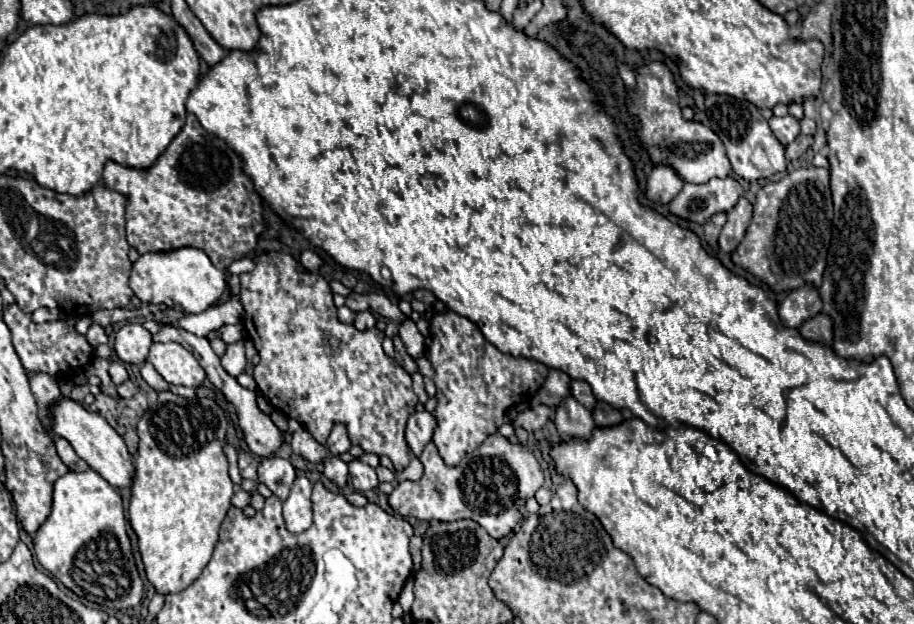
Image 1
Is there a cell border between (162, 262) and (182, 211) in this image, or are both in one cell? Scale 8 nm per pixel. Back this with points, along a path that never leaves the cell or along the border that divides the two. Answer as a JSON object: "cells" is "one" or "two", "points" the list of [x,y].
{"cells":"two","points":[[140,255],[171,252],[178,250],[178,248],[199,248],[208,255],[214,266],[221,269],[230,268]]}

